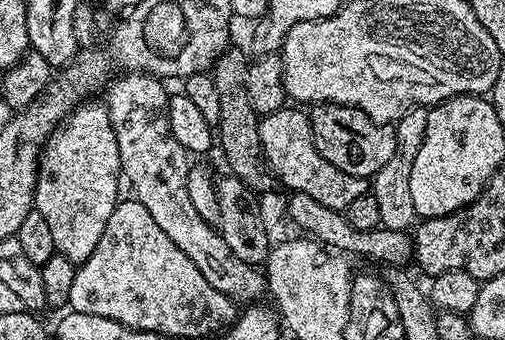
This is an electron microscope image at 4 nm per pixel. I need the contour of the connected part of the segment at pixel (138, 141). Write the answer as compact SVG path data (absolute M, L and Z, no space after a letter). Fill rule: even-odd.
M121 73L115 79L108 84L103 102L109 108L115 141L119 141L121 173L128 186L129 183L133 186L132 194L147 209L147 213L151 213L155 225L159 225L159 229L163 229L163 233L167 233L167 237L171 237L171 241L175 241L175 245L179 245L179 249L195 261L195 269L203 273L211 289L219 289L219 293L233 300L234 304L252 304L255 299L254 264L239 261L216 226L203 221L195 205L191 205L191 197L187 193L191 156L171 133L168 113L170 92L165 91L166 84L156 75L144 73Z

